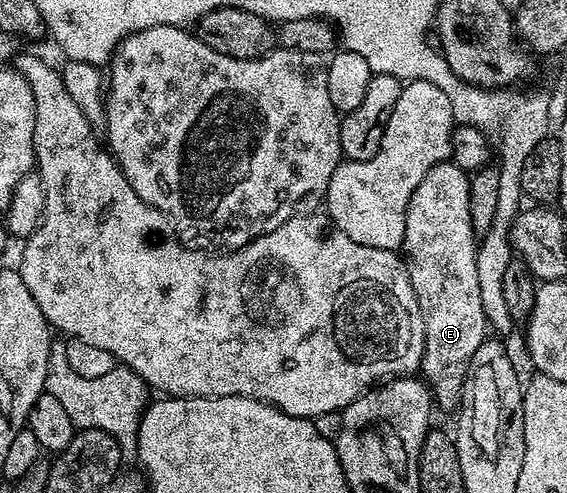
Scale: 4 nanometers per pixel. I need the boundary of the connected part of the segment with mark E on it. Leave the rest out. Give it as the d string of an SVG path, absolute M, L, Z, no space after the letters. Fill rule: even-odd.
M446 162L431 166L419 182L411 202L407 206L405 243L403 256L409 269L409 281L417 295L419 310L425 327L425 356L421 359L420 371L429 385L436 403L445 408L456 409L461 402L461 391L471 362L471 354L487 339L485 312L487 305L479 298L479 270L477 269L477 245L472 228L471 211L468 210L470 173L458 164Z

